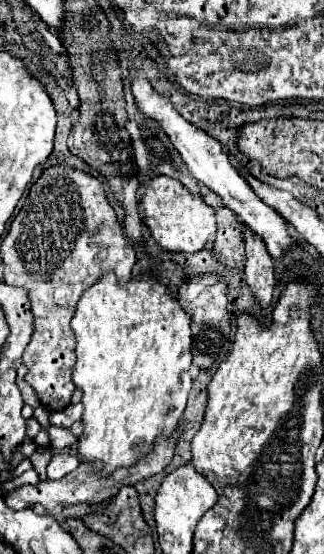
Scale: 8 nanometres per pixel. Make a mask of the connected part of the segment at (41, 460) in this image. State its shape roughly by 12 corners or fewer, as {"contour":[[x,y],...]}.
{"contour":[[37,451],[29,457],[41,480],[47,479],[47,461],[53,451]]}

